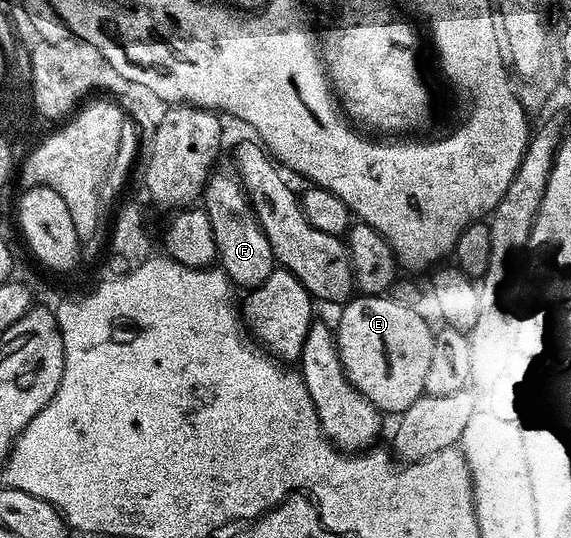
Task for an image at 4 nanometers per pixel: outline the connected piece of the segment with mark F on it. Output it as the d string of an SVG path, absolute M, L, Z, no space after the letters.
M213 172L204 187L202 207L207 211L211 234L214 235L219 266L233 286L251 291L264 283L276 268L276 260L238 177L231 172Z

